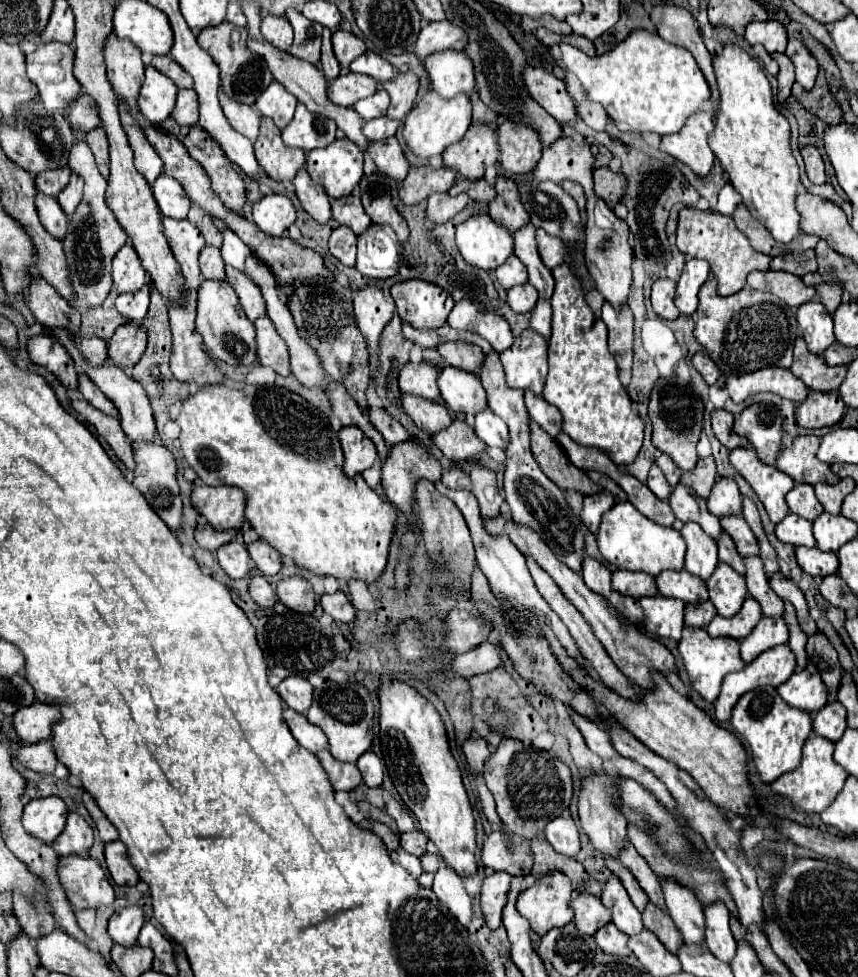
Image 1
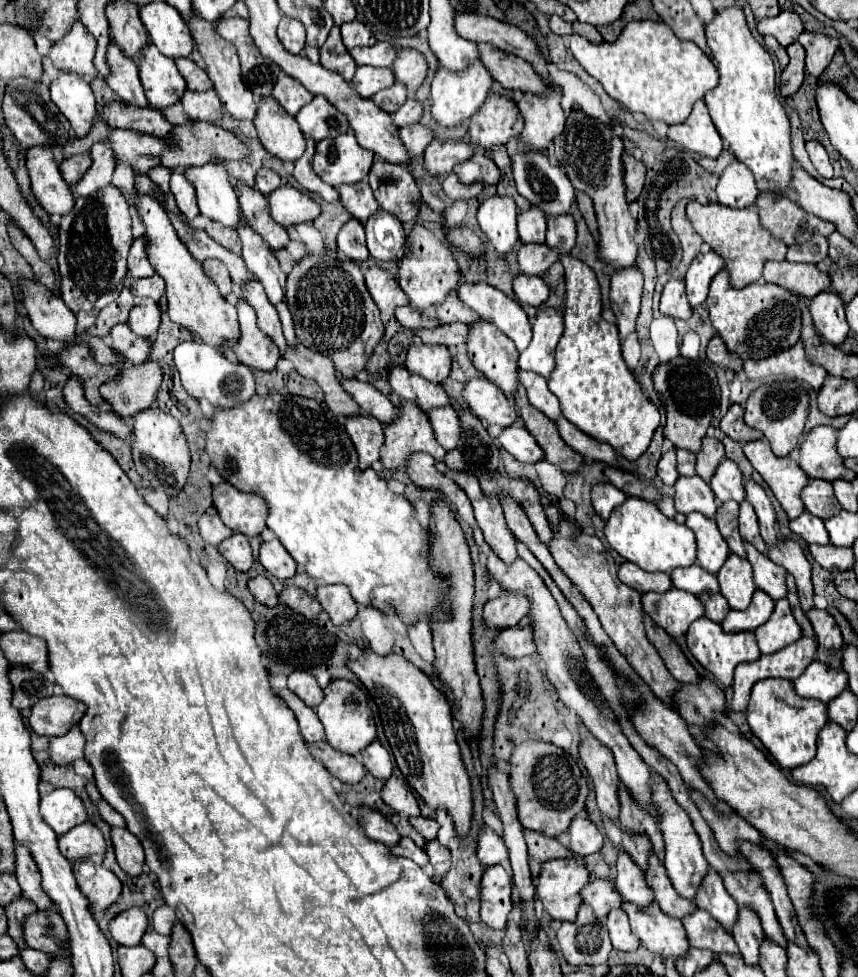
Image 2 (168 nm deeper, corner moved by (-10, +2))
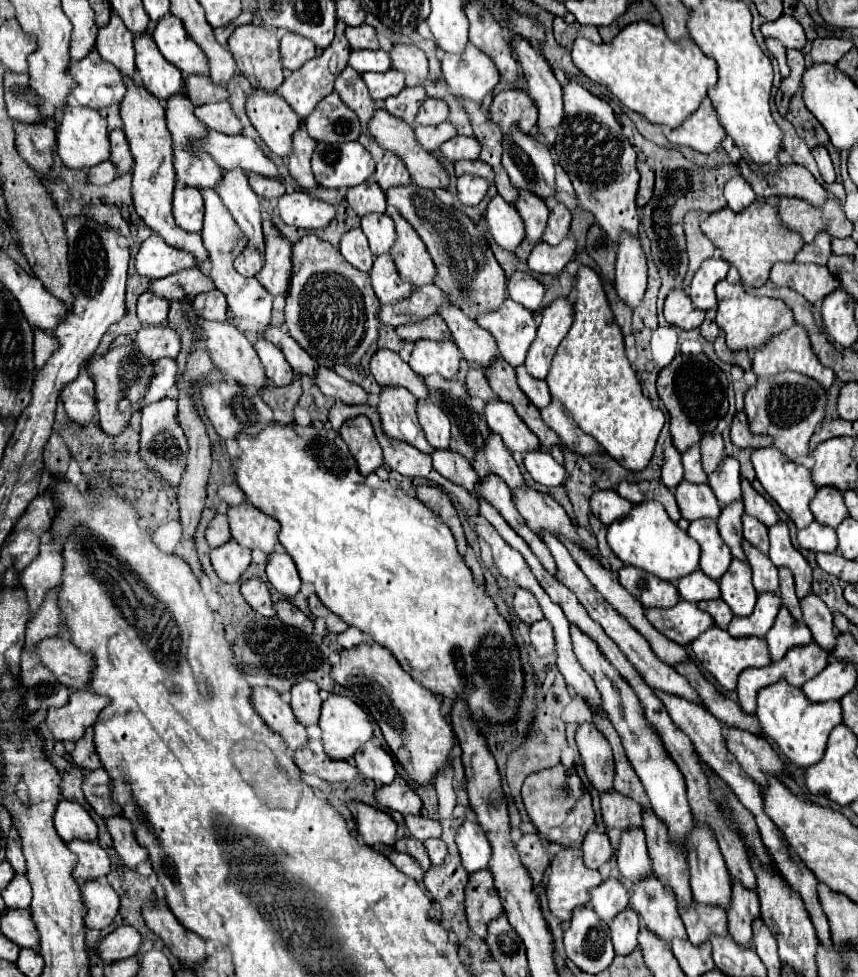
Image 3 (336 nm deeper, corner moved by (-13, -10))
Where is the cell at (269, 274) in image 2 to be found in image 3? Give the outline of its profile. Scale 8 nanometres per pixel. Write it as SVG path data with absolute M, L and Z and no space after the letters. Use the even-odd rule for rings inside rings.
M242 170L224 172L224 180L218 184L218 194L224 206L230 210L232 218L236 220L238 228L246 234L248 246L256 250L264 250L264 236L262 236L262 212L258 204L258 196L252 192L248 178Z

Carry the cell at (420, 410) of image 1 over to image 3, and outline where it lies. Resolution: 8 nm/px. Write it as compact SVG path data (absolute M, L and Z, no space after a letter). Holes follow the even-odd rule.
M378 350L370 360L370 372L384 388L406 388L418 400L428 400L430 392L424 380L392 350Z

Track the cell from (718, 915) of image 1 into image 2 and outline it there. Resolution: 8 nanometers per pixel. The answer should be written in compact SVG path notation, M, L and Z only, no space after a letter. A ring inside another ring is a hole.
M709 866L709 870L701 882L701 888L697 888L695 904L697 904L697 908L713 914L713 918L719 920L727 930L733 930L739 906L729 896L729 892L725 892L725 886L723 886L719 872L711 866Z

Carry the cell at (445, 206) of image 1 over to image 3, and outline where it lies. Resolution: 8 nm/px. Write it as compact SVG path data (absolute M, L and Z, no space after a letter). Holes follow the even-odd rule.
M460 176L456 182L458 188L458 200L466 206L476 206L482 202L488 190L488 182L484 178L476 176Z

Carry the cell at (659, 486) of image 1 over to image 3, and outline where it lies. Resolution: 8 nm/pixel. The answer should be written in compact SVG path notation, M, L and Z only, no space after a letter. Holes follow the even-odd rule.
M668 444L664 448L664 466L662 466L662 484L666 488L676 488L682 482L682 462L680 452Z

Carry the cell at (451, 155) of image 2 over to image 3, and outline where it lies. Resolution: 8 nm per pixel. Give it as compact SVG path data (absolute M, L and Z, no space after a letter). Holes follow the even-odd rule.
M454 136L452 140L448 140L440 146L440 152L446 160L452 160L452 162L478 160L480 158L480 142L476 138Z

